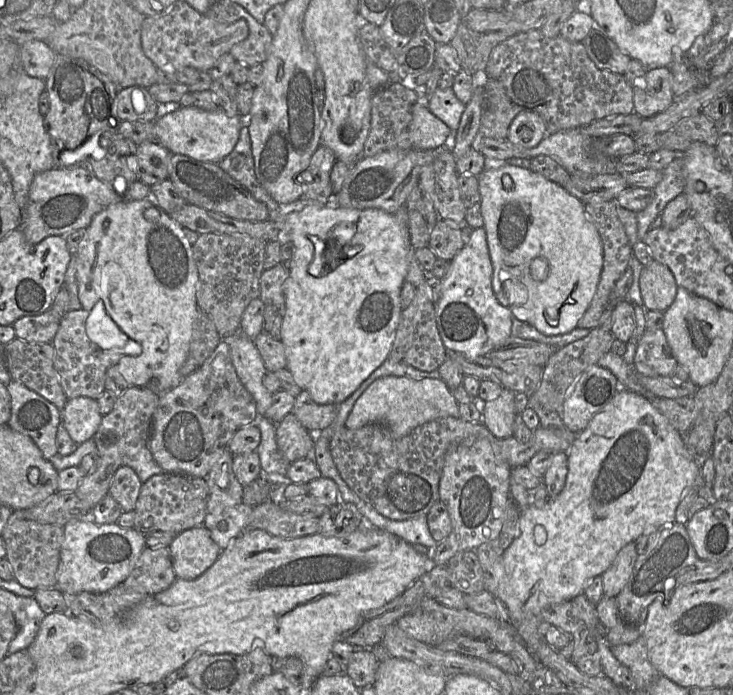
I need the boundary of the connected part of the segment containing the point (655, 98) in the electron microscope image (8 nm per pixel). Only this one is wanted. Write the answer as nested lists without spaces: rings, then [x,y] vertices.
[[[669,67],[648,69],[632,86],[634,112],[642,118],[652,117],[673,100],[672,76]]]

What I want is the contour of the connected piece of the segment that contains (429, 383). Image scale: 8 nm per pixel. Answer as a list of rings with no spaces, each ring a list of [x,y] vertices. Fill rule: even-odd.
[[[385,376],[375,380],[357,399],[345,426],[357,429],[380,423],[390,430],[394,438],[399,439],[426,422],[449,416],[460,417],[459,404],[442,379]]]

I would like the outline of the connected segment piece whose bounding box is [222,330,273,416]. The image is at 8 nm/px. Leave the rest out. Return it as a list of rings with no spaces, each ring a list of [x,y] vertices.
[[[240,330],[222,340],[230,347],[237,375],[255,400],[258,416],[265,416],[272,404],[273,394],[263,384],[263,378],[268,371],[254,340],[249,339]]]

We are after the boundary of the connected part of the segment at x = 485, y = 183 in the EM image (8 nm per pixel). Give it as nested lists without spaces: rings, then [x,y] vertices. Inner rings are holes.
[[[508,163],[488,166],[478,175],[478,180],[483,227],[493,268],[492,288],[499,303],[510,307],[515,318],[532,325],[546,336],[566,334],[577,328],[578,321],[593,299],[603,268],[602,240],[585,212],[584,203],[543,175]],[[537,257],[545,258],[549,265],[549,275],[544,281],[533,279],[529,270]],[[509,279],[516,279],[527,288],[528,298],[523,305],[509,305],[503,288],[505,280]]]

